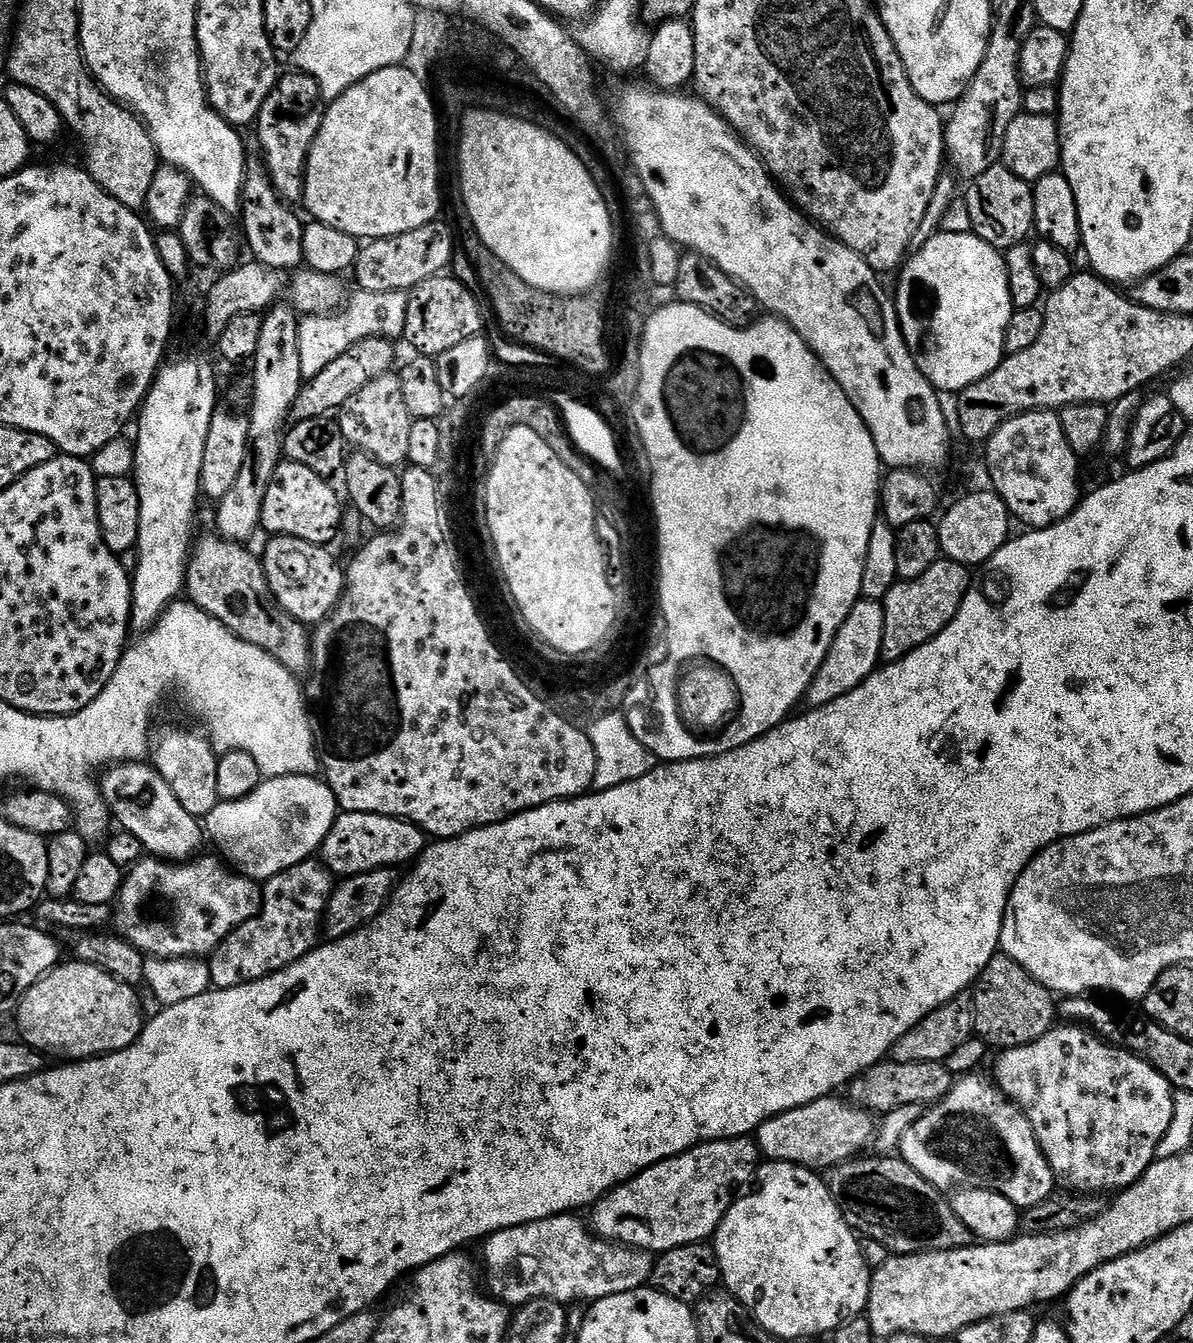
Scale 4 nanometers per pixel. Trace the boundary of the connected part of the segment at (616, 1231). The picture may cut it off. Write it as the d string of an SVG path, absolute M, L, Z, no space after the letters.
M735 1136L733 1140L706 1140L696 1144L690 1150L686 1150L682 1154L670 1157L669 1160L663 1160L658 1162L654 1166L650 1166L645 1172L639 1172L638 1175L633 1176L631 1180L627 1180L625 1184L619 1184L616 1188L612 1189L608 1195L603 1196L602 1199L597 1200L594 1207L591 1209L592 1220L590 1219L591 1227L594 1229L595 1235L617 1244L622 1244L626 1248L638 1248L641 1252L650 1252L653 1254L659 1254L661 1252L669 1252L674 1250L678 1246L686 1246L687 1244L699 1244L707 1241L709 1238L715 1237L716 1227L722 1222L722 1218L728 1213L728 1208L732 1204L734 1199L735 1190L739 1184L753 1183L756 1169L760 1167L762 1163L762 1157L760 1155L760 1148L756 1144L755 1139L747 1136Z

